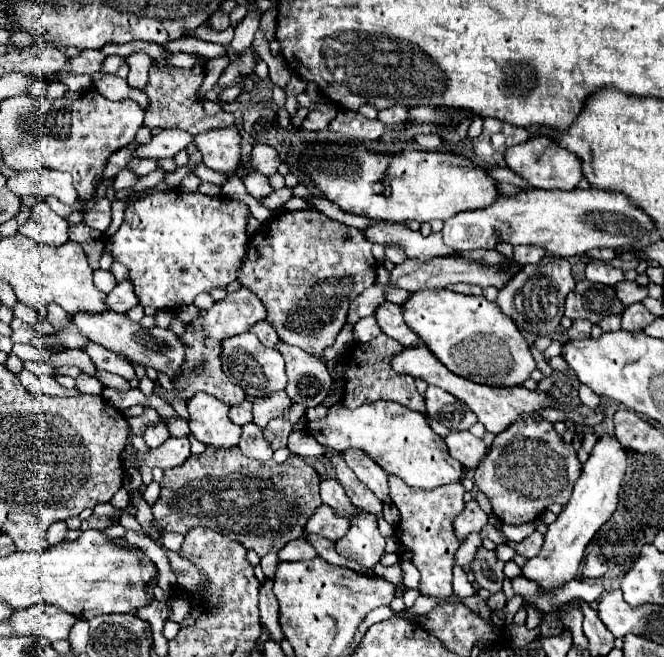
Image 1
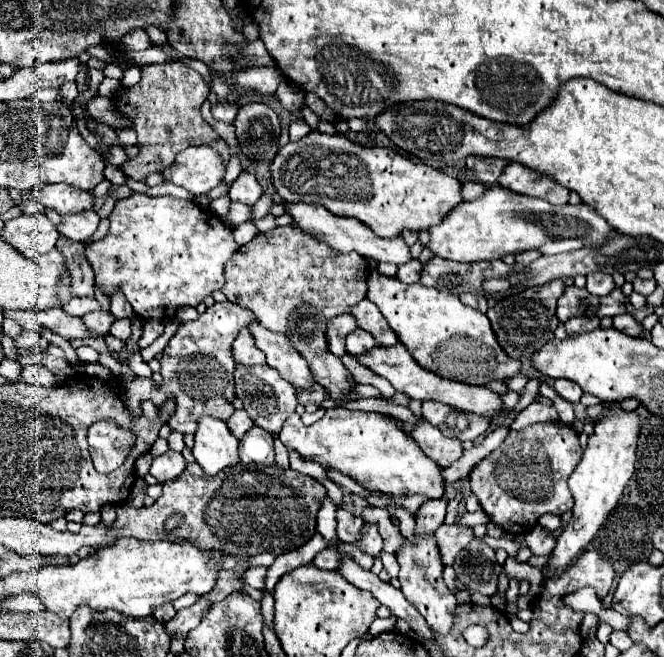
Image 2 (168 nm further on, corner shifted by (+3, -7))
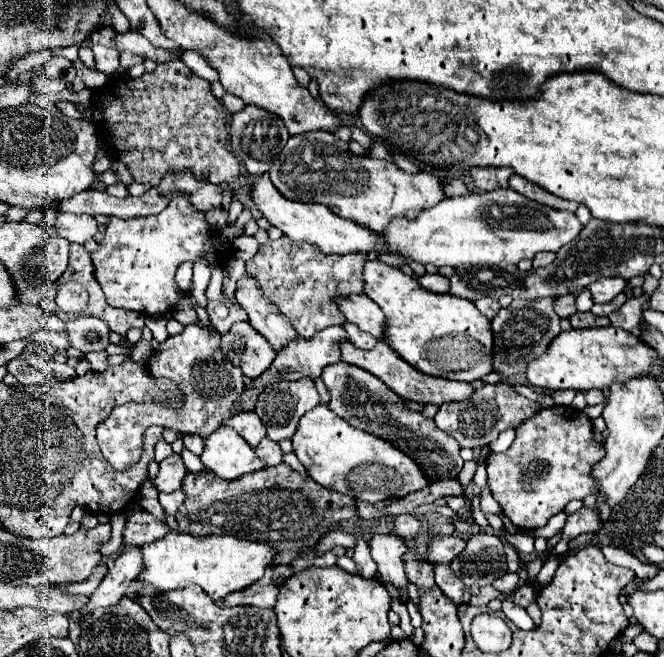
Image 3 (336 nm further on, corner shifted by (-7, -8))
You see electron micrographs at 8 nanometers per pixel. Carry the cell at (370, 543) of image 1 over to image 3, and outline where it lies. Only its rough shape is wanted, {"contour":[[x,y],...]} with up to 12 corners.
{"contour":[[400,514],[394,532],[412,538],[420,532],[420,520],[412,514]]}

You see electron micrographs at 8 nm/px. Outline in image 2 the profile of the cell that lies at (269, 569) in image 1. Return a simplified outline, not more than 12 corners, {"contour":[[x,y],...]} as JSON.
{"contour":[[264,593],[262,615],[268,625],[272,625],[274,615],[274,595]]}

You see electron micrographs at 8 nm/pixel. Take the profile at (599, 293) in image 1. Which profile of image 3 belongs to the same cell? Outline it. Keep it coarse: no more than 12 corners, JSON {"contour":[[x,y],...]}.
{"contour":[[574,294],[558,296],[554,310],[560,318],[576,312]]}

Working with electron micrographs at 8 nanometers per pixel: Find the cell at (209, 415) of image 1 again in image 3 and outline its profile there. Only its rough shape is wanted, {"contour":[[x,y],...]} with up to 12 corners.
{"contour":[[236,430],[206,438],[200,460],[222,480],[266,468]]}

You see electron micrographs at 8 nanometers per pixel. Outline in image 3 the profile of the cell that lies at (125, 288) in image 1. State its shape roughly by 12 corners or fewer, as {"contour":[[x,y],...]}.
{"contour":[[92,316],[66,322],[72,348],[80,352],[104,350],[106,322]]}

